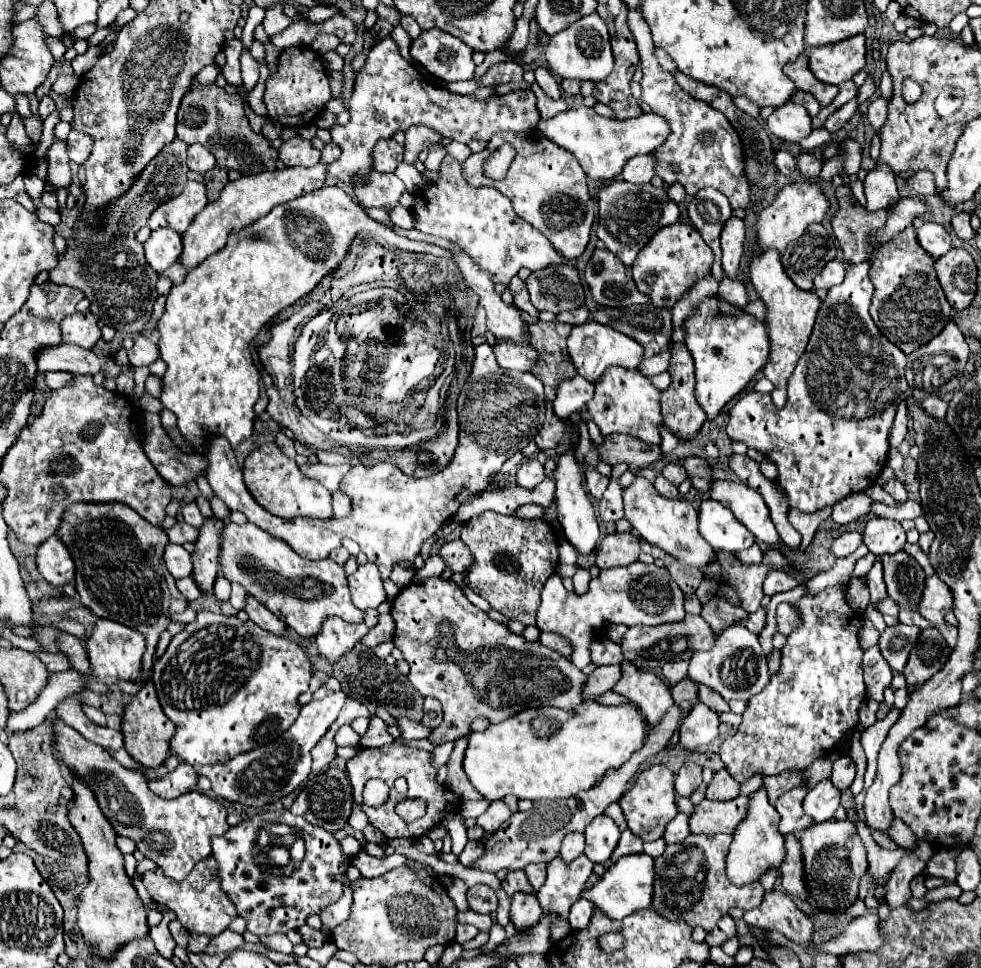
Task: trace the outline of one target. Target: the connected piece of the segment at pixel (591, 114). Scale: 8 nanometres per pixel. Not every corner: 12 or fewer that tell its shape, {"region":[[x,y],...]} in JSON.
{"region":[[586,106],[540,118],[538,130],[570,150],[592,180],[616,178],[650,154],[668,124]]}

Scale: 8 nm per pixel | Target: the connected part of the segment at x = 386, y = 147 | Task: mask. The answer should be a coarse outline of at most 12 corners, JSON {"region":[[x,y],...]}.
{"region":[[380,140],[372,150],[372,168],[394,172],[404,148],[396,140]]}

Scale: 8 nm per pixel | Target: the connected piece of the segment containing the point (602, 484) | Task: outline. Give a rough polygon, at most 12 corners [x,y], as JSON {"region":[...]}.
{"region":[[586,470],[586,488],[602,498],[608,478],[598,470]]}

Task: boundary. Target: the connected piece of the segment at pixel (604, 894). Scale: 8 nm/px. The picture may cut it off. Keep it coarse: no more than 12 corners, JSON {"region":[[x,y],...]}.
{"region":[[622,856],[580,892],[610,920],[650,908],[652,856]]}

